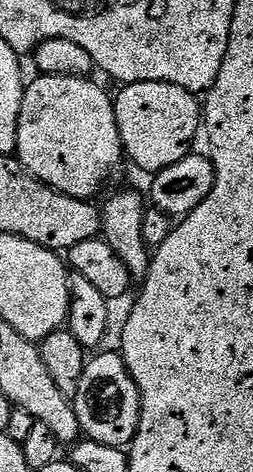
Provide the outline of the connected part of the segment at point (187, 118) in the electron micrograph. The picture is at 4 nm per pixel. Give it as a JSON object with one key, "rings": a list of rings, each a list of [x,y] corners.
{"rings":[[[130,82],[119,90],[114,98],[116,123],[129,163],[154,176],[190,153],[196,133],[202,130],[202,102],[197,95],[169,82]]]}

